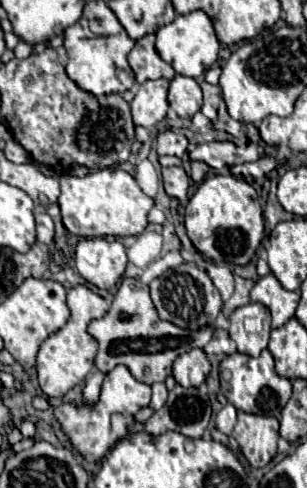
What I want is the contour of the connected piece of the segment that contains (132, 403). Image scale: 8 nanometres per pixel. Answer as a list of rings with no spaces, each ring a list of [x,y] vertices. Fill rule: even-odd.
[[[116,365],[112,371],[106,373],[100,397],[94,405],[74,405],[74,403],[62,403],[54,409],[54,417],[60,423],[64,435],[70,439],[72,447],[88,461],[94,463],[102,459],[108,449],[126,437],[132,429],[134,415],[138,409],[150,405],[150,387],[138,379],[132,377],[132,373],[124,365]]]

